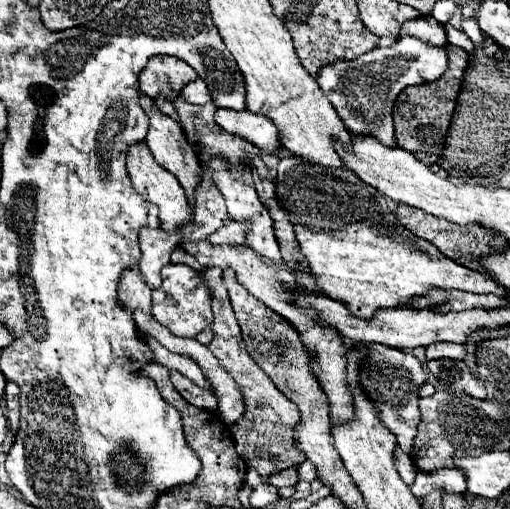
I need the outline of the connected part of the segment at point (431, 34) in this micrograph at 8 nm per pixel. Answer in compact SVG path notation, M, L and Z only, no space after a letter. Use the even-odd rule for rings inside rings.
M418 16L414 20L408 20L402 24L402 30L400 30L400 38L402 34L414 34L416 38L422 38L434 46L442 46L446 44L446 30L440 22L436 22L434 16Z

